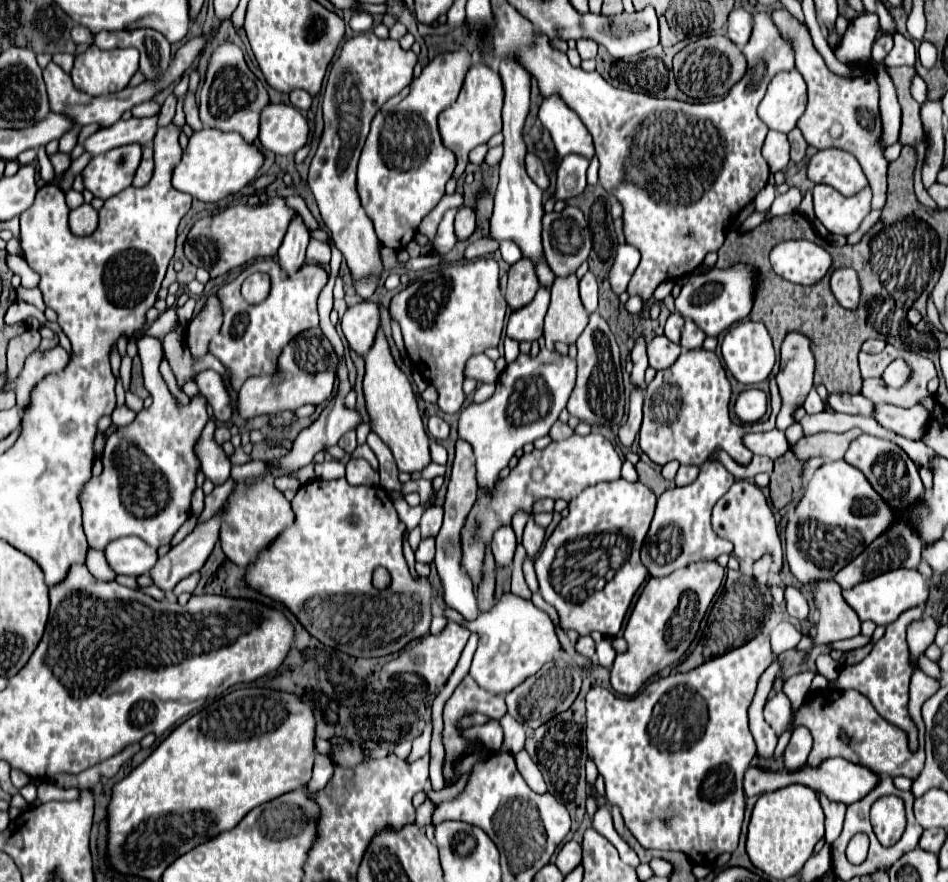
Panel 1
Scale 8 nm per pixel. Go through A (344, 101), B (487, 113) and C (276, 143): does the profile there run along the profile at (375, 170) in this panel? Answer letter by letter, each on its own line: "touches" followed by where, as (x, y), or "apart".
A: touches (358, 161)
B: touches (447, 108)
C: apart

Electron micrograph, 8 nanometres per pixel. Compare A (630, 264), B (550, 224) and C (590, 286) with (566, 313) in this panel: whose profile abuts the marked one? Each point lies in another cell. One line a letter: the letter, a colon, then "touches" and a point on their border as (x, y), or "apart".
A: apart
B: touches (567, 276)
C: touches (581, 301)

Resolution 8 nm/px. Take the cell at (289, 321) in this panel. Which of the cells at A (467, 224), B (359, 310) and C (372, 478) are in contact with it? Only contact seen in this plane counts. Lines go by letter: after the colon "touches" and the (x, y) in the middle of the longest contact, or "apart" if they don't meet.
A: apart
B: apart
C: apart

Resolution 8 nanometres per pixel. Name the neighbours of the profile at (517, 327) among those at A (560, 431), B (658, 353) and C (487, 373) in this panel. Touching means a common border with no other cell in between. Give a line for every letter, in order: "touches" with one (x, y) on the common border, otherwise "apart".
A: apart
B: apart
C: apart

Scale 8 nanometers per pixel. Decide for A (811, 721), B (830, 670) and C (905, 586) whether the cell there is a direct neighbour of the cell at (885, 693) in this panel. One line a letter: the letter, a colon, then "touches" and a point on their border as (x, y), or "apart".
A: touches (878, 713)
B: touches (838, 675)
C: touches (901, 614)

